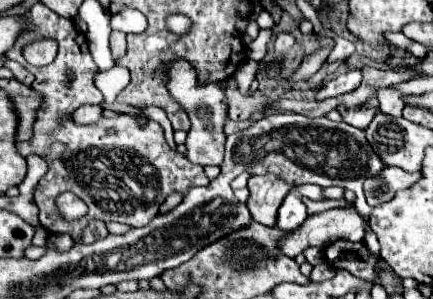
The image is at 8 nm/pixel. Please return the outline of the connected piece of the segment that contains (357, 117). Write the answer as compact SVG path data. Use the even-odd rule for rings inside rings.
M338 106L338 112L342 114L344 122L348 122L350 126L356 126L356 128L362 128L364 130L370 124L370 120L374 118L376 108L362 108L362 106L344 108L344 106Z

